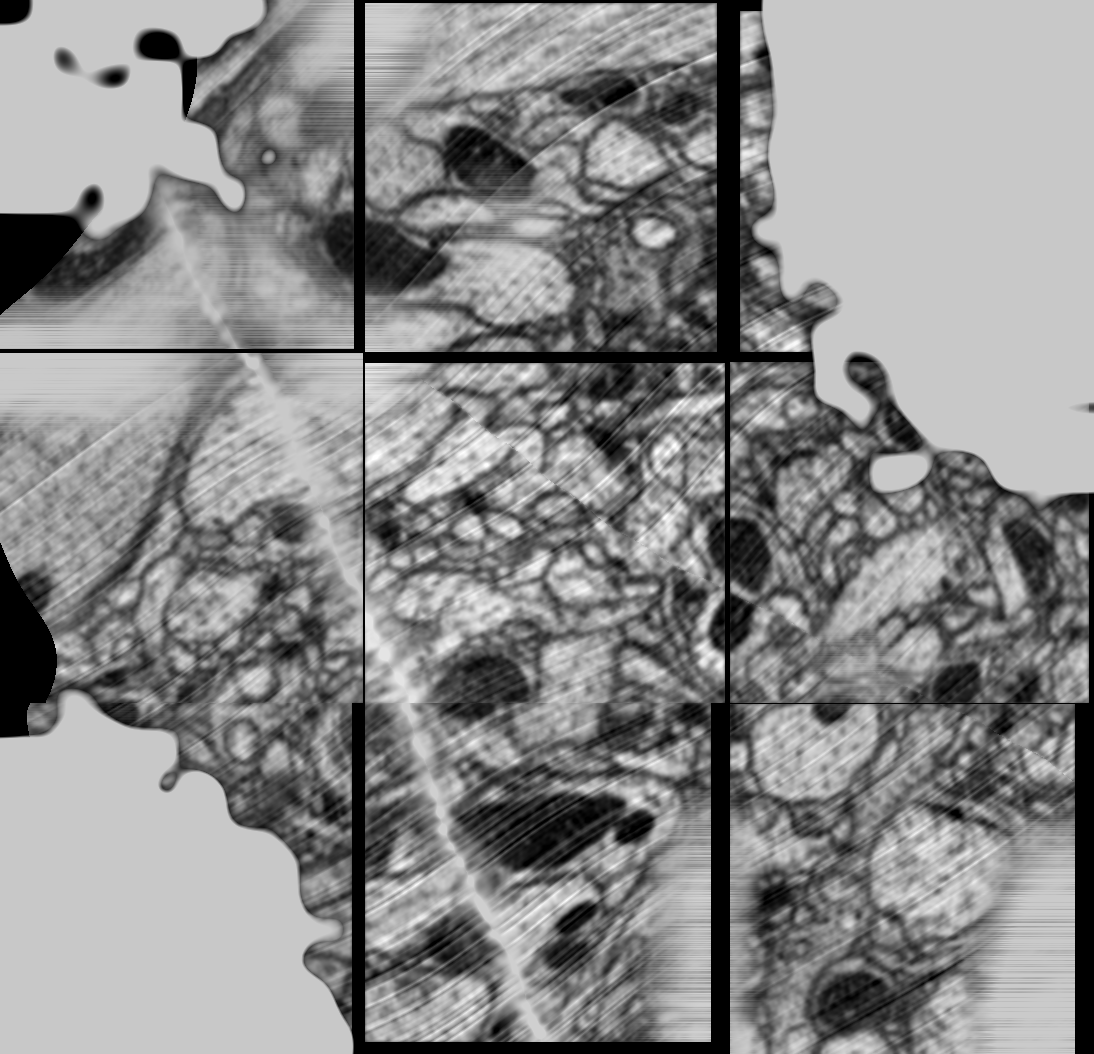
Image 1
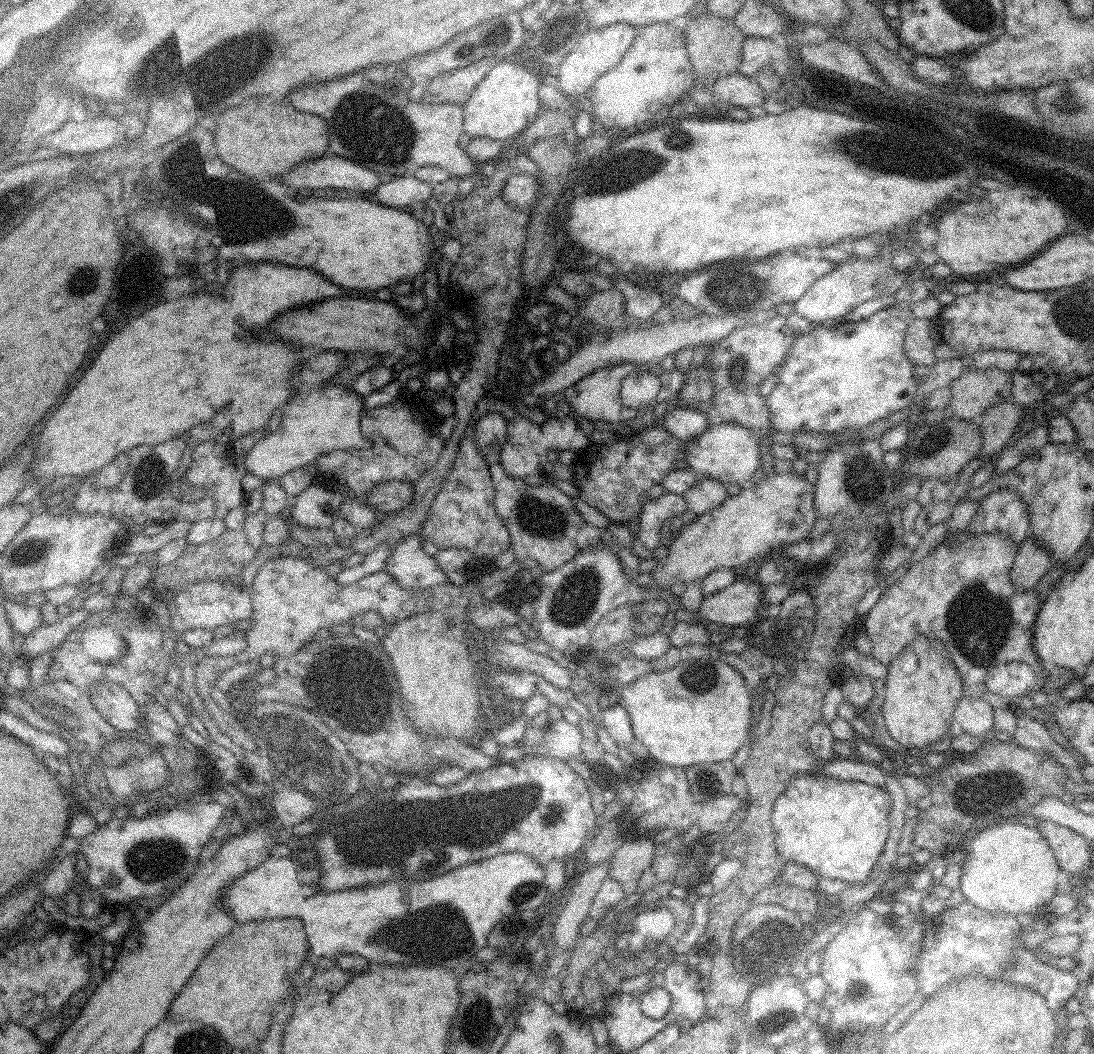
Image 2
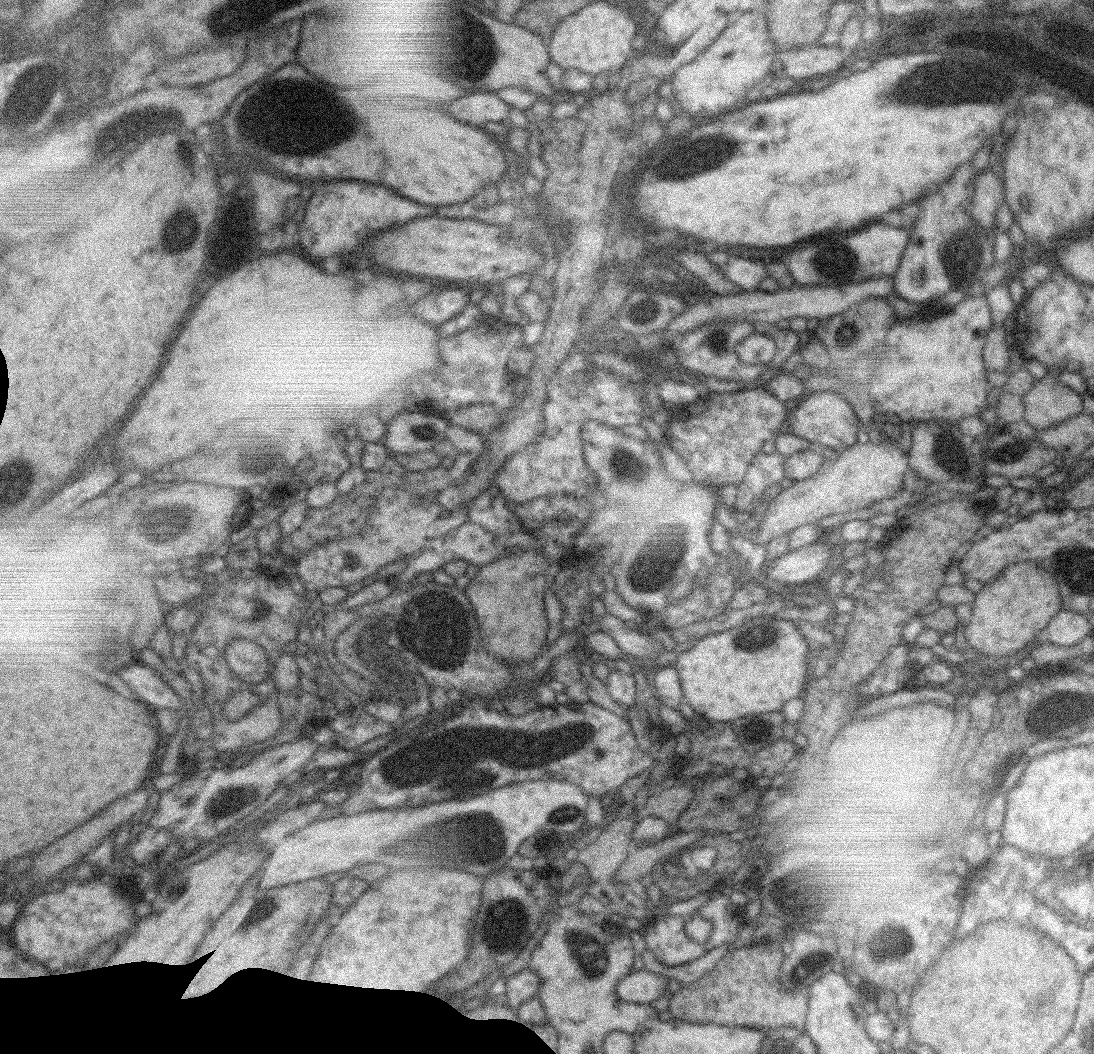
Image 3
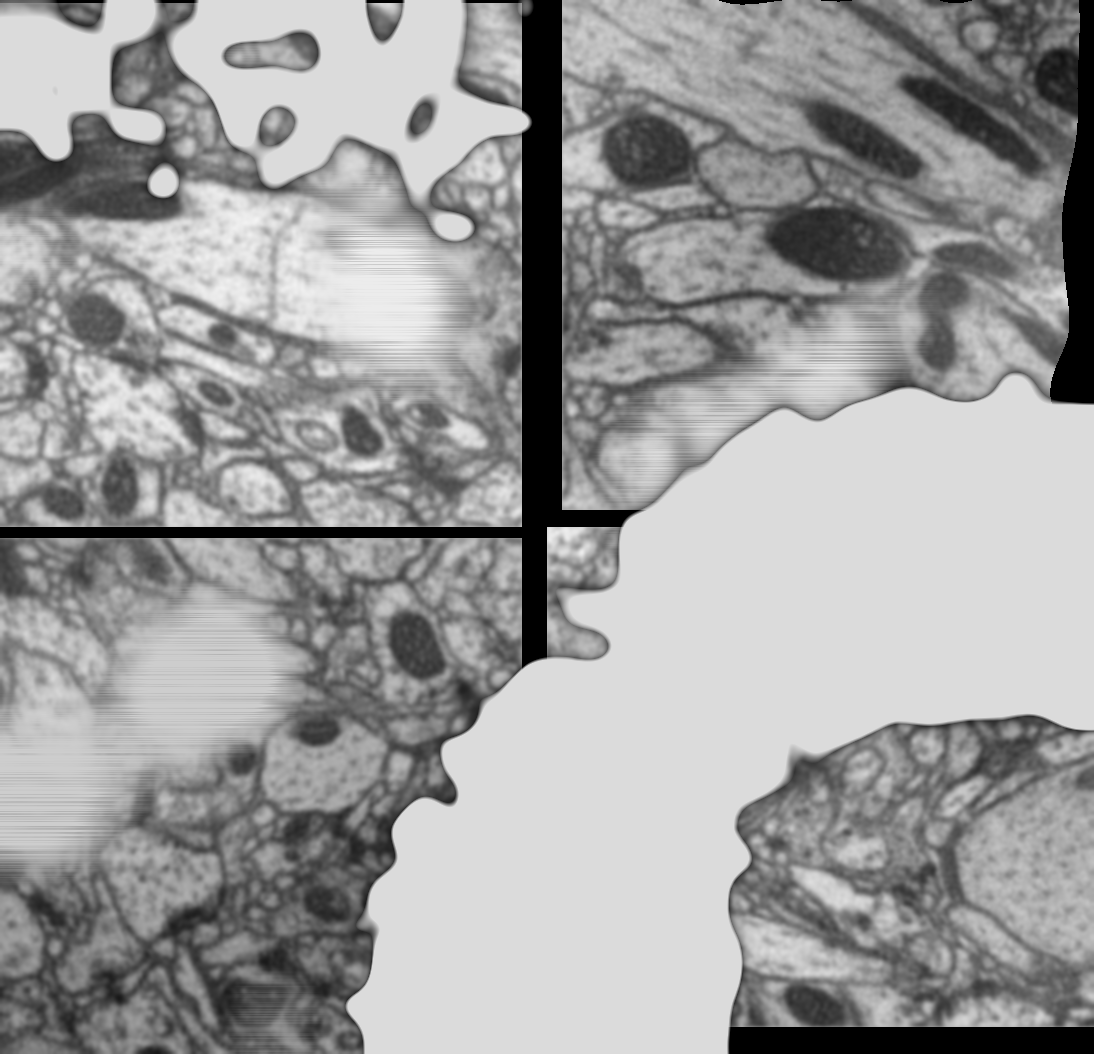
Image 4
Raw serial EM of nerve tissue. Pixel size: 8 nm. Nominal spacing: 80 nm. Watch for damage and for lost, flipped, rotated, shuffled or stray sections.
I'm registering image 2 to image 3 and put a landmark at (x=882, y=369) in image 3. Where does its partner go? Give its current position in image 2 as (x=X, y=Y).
(x=781, y=383)

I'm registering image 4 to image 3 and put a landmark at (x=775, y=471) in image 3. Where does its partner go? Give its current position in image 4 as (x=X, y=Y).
(x=309, y=561)

